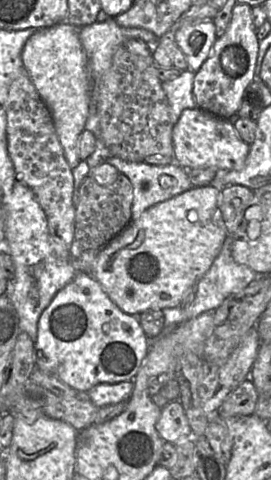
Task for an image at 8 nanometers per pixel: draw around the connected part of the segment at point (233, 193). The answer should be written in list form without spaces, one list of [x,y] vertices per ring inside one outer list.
[[[228,185],[221,189],[217,206],[220,207],[223,226],[228,234],[233,234],[244,218],[245,209],[252,206],[253,190],[242,185]]]

